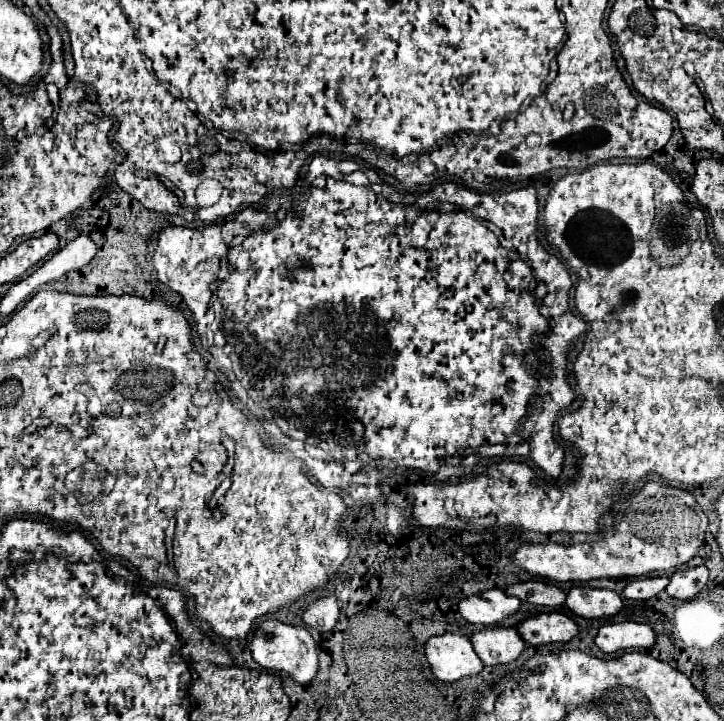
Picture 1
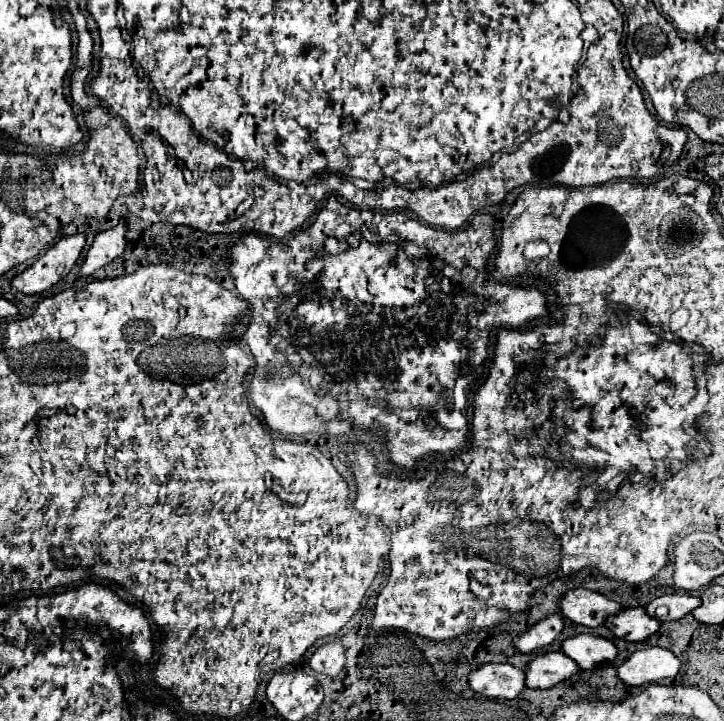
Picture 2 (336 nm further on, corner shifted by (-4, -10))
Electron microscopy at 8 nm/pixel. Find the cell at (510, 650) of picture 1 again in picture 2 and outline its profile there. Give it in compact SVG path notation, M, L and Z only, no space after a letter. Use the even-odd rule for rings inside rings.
M548 651L532 659L526 669L526 687L548 689L578 673L578 665L566 657L562 651Z

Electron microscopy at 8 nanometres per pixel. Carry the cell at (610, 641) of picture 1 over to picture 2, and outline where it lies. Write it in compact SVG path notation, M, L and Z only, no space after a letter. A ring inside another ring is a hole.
M648 647L634 651L620 667L618 677L632 687L646 683L660 683L662 679L674 679L680 669L678 657L662 647Z

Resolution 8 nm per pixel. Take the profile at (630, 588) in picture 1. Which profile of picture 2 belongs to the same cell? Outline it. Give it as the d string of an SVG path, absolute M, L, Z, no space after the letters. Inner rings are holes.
M662 595L646 605L646 613L658 621L676 621L698 605L700 599L694 595Z

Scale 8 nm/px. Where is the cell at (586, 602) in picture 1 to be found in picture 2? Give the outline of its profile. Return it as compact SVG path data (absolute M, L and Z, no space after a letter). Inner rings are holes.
M626 607L616 615L606 617L604 625L620 639L626 641L644 641L654 635L660 627L660 621L650 617L644 607Z

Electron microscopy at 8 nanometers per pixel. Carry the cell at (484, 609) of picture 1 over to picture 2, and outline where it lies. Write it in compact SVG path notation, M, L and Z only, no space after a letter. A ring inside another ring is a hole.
M552 613L542 621L538 621L536 625L532 625L528 631L520 633L512 641L512 647L520 653L532 653L544 645L550 645L560 631L562 631L562 617L558 613Z

